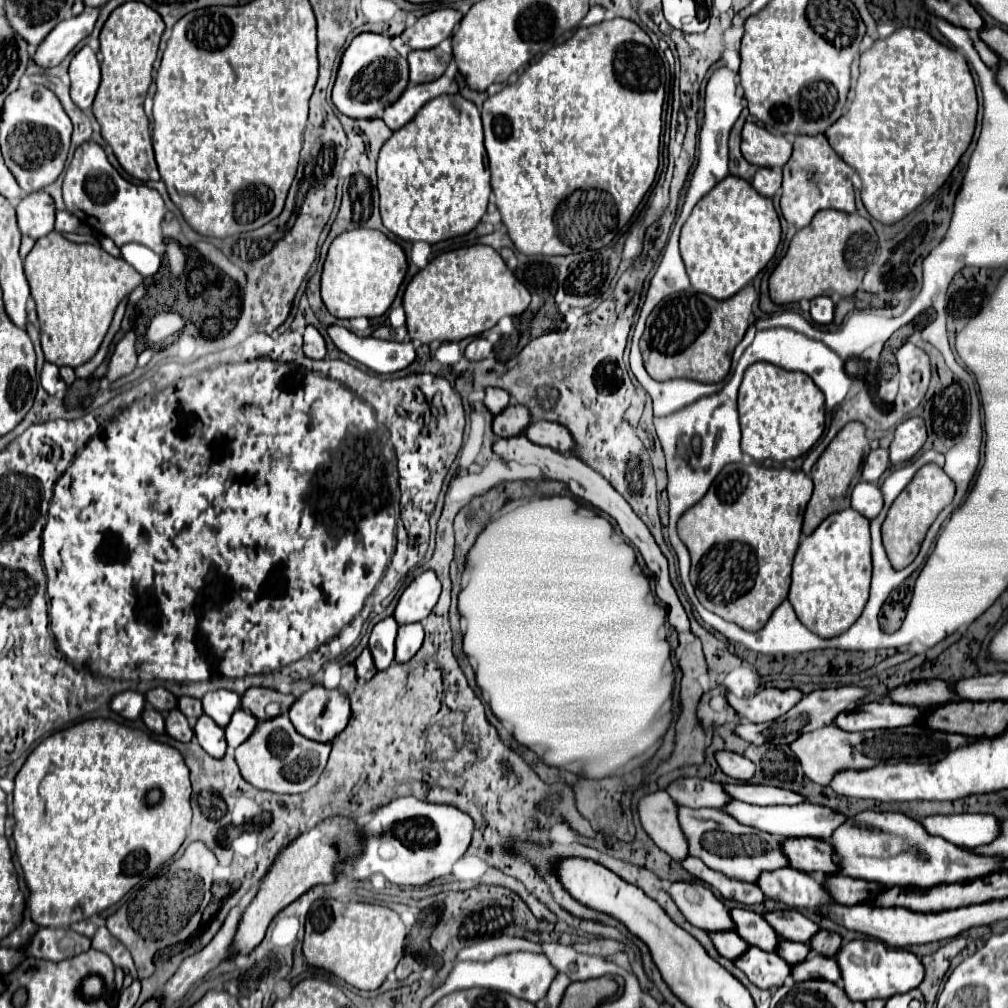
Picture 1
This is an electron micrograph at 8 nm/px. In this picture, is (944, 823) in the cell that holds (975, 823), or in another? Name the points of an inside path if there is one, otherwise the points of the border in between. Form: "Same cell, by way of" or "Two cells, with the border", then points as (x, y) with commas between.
Same cell, by way of (960, 826)

